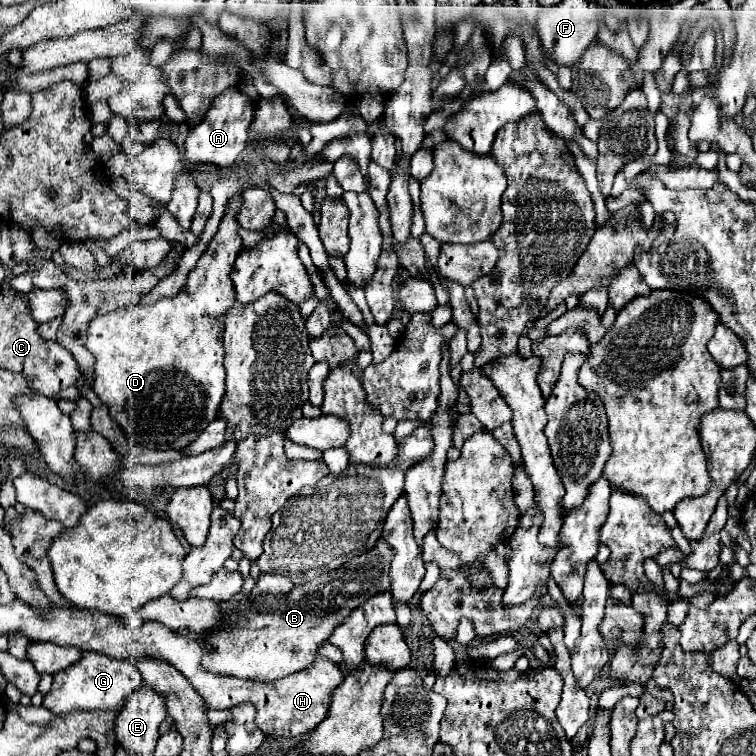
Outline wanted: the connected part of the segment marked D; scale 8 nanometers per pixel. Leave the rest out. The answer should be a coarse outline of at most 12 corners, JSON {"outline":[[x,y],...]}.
{"outline":[[230,198],[174,300],[90,322],[132,444],[186,448],[224,398],[242,248]]}

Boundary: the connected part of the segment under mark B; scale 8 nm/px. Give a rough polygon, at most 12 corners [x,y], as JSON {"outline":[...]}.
{"outline":[[392,546],[288,594],[238,592],[202,658],[276,680],[312,664],[352,608],[390,590]]}

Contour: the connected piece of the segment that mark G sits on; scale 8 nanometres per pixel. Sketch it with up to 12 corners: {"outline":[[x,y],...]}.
{"outline":[[84,652],[54,674],[48,710],[120,712],[138,668]]}

